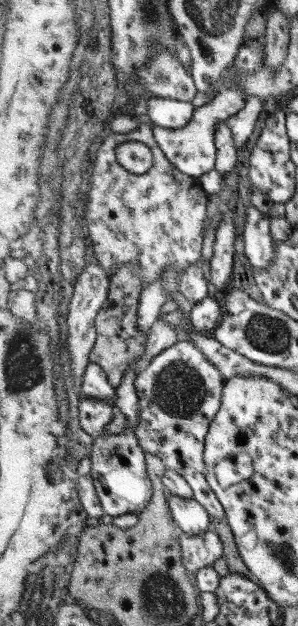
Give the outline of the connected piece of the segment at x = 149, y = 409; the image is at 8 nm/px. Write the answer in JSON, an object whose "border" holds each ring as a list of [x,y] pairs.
{"border":[[[184,338],[144,365],[135,381],[140,419],[136,435],[140,445],[145,452],[159,455],[167,469],[179,472],[193,488],[193,498],[208,510],[211,518],[218,519],[227,519],[226,510],[207,481],[204,452],[211,423],[222,409],[226,383],[202,348]]]}

